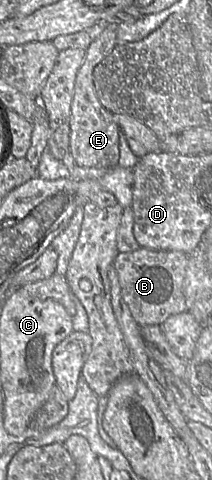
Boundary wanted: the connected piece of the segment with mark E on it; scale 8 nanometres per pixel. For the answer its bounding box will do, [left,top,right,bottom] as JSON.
[69,24,122,168]

